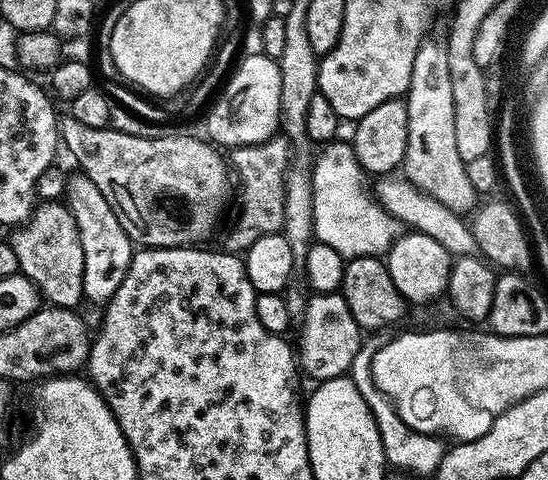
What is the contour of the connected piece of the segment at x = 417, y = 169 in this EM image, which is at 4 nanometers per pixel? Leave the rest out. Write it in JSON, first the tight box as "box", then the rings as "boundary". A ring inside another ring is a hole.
{"box":[403,71,478,211],"boundary":[[[448,71],[416,74],[416,90],[408,91],[412,94],[412,130],[406,140],[403,177],[409,178],[422,192],[434,196],[434,200],[446,204],[446,208],[471,211],[477,205],[478,195],[474,184],[470,184],[470,176],[466,176],[466,163],[458,154],[454,95]]]}

